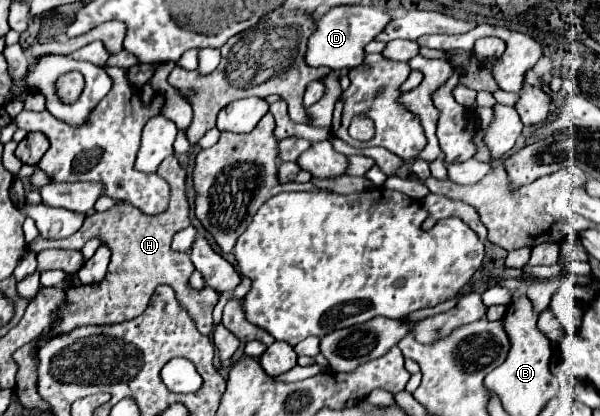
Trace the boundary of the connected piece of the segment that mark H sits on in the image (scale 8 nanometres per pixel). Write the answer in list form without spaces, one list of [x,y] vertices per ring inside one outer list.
[[[169,156],[163,164],[159,164],[157,174],[169,184],[171,198],[167,204],[167,210],[155,218],[145,216],[131,204],[115,204],[107,212],[95,212],[85,218],[79,232],[65,240],[43,240],[41,236],[29,244],[33,252],[41,252],[45,248],[75,248],[81,250],[85,240],[99,236],[103,244],[111,248],[111,262],[107,268],[105,278],[99,284],[89,286],[71,286],[65,290],[65,300],[55,312],[55,322],[51,324],[49,332],[41,338],[41,342],[47,342],[51,336],[67,334],[79,326],[87,324],[119,324],[125,320],[131,320],[139,316],[155,292],[157,284],[169,284],[175,290],[175,296],[181,300],[183,308],[189,312],[191,320],[195,322],[197,330],[201,334],[211,334],[211,312],[215,304],[219,302],[219,292],[211,290],[209,286],[203,290],[191,290],[189,288],[189,276],[193,272],[193,264],[189,260],[189,254],[179,254],[171,250],[171,238],[177,230],[187,228],[189,222],[189,202],[185,194],[185,170],[179,166],[175,156]]]

